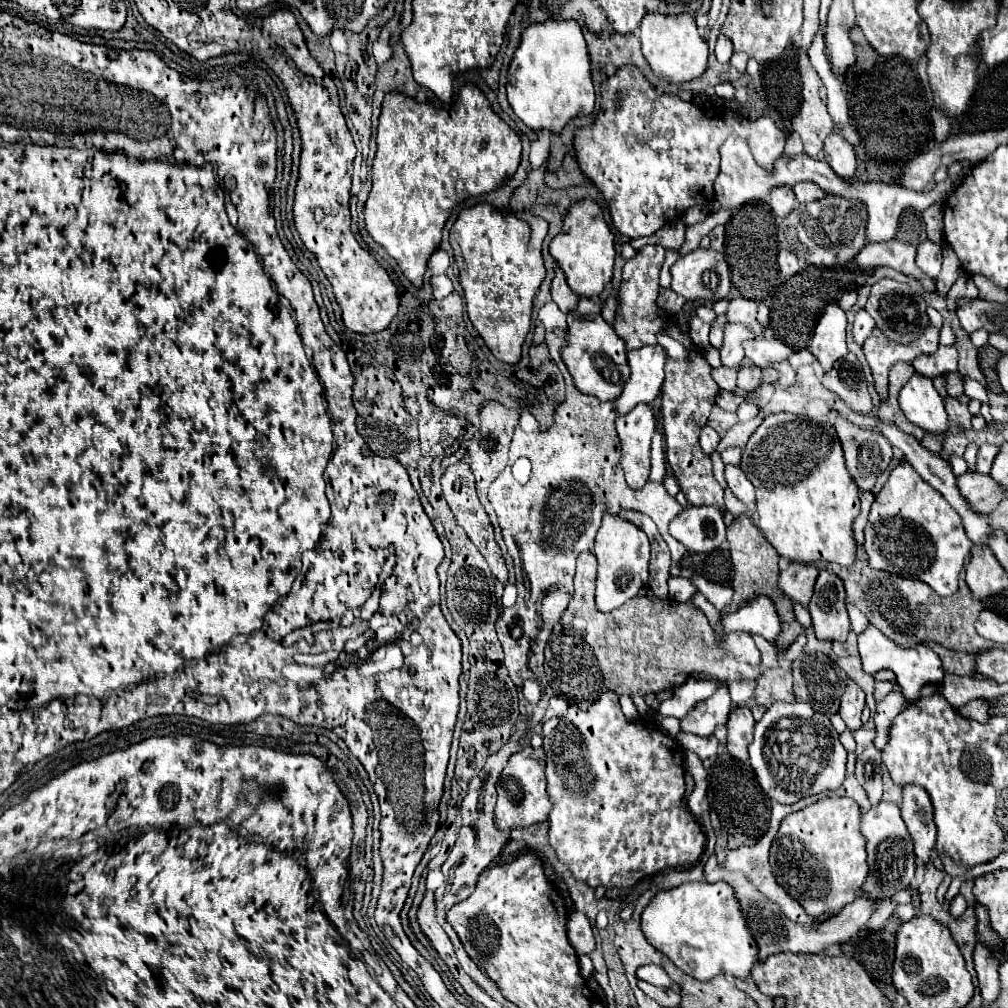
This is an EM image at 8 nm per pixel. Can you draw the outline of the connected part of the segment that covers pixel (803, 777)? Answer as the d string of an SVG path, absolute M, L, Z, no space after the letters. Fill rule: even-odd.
M803 701L775 703L769 707L765 717L755 725L749 755L761 789L773 801L785 805L821 791L839 789L845 779L847 751L843 749L835 727L827 715L813 711L811 705Z

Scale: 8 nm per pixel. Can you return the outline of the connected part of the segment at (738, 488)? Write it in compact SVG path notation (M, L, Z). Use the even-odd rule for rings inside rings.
M727 465L725 467L725 479L729 483L729 489L731 493L743 501L743 503L755 503L755 489L753 485L749 483L749 479L743 475L743 471L739 467L733 467L733 465Z

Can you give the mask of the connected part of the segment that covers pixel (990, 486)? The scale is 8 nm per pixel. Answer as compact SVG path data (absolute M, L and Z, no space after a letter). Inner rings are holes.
M967 471L967 475L957 477L957 489L969 507L986 515L989 515L1007 495L997 487L997 483L989 475L979 475L971 471Z

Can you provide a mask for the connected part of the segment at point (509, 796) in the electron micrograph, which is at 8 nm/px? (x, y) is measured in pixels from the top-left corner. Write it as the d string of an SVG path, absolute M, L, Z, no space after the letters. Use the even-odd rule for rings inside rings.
M525 747L509 757L499 781L497 781L497 807L495 823L499 829L529 827L533 823L547 821L551 811L551 801L545 793L545 751Z

